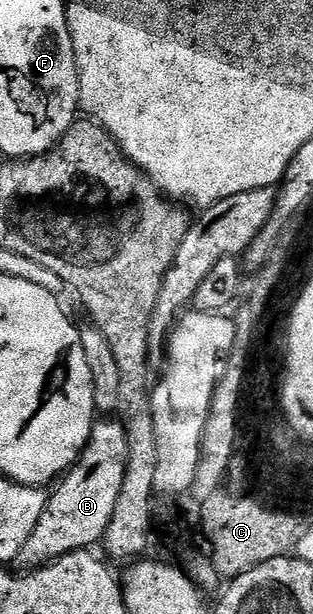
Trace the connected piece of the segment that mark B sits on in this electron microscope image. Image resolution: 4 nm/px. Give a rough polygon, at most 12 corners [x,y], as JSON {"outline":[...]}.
{"outline":[[121,422],[49,492],[17,562],[44,567],[101,544],[130,446]]}

